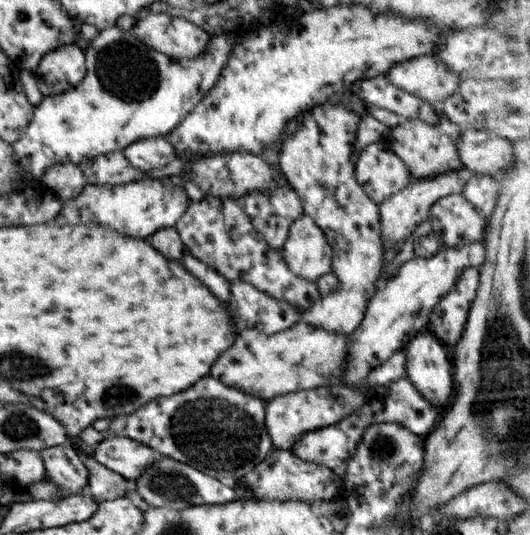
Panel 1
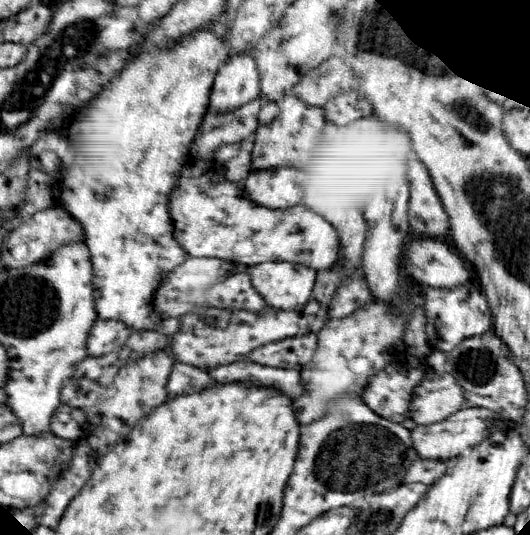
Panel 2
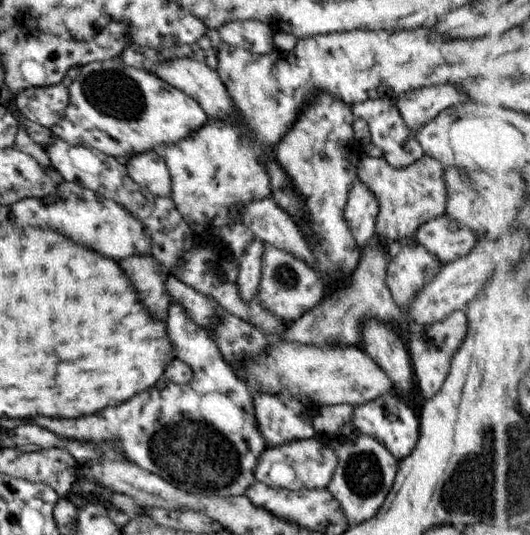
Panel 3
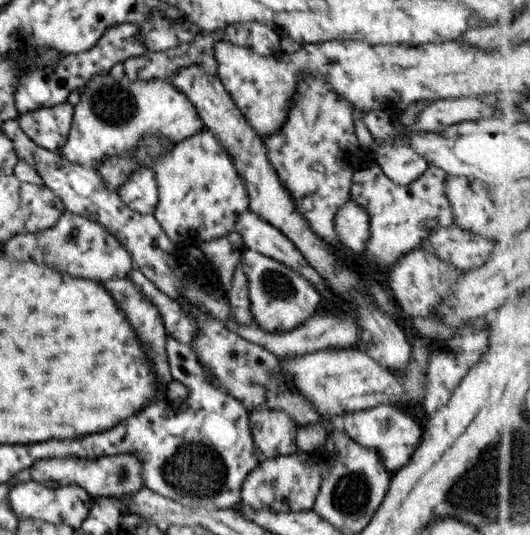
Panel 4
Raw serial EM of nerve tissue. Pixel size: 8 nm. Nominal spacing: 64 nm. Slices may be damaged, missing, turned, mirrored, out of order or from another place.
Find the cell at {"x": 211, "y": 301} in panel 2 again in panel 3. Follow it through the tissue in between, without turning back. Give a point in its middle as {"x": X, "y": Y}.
{"x": 251, "y": 263}

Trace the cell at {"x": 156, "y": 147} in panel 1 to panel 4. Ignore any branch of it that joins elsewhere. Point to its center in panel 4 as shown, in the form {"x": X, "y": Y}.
{"x": 140, "y": 192}

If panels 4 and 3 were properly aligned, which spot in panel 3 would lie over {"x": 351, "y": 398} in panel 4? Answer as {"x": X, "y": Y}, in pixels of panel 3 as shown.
{"x": 356, "y": 391}

